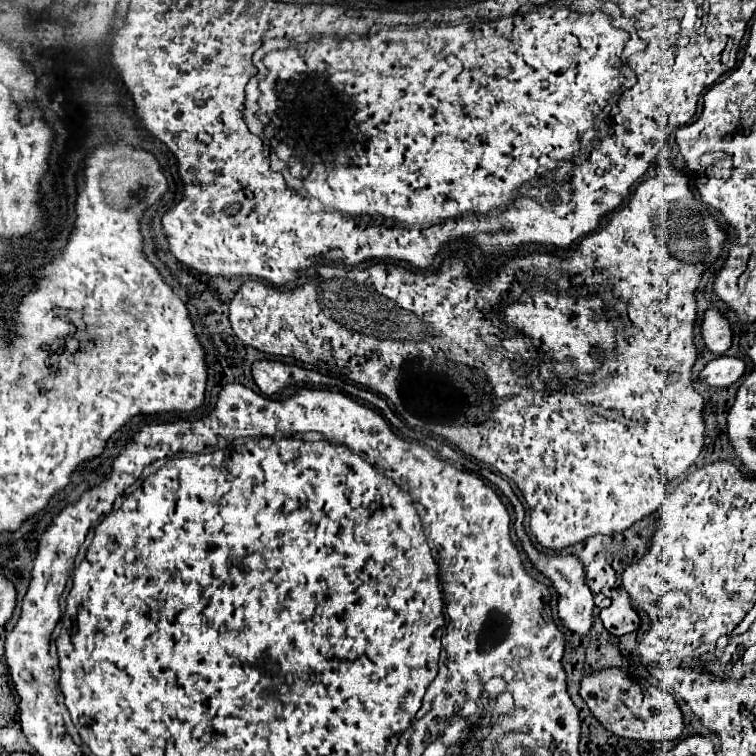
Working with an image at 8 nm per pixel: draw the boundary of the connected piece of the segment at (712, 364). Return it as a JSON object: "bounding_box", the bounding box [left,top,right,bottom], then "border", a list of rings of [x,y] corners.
{"bounding_box":[699,357,745,387],"border":[[[717,357],[705,365],[699,373],[699,381],[705,387],[729,387],[745,373],[745,363],[737,357]]]}

